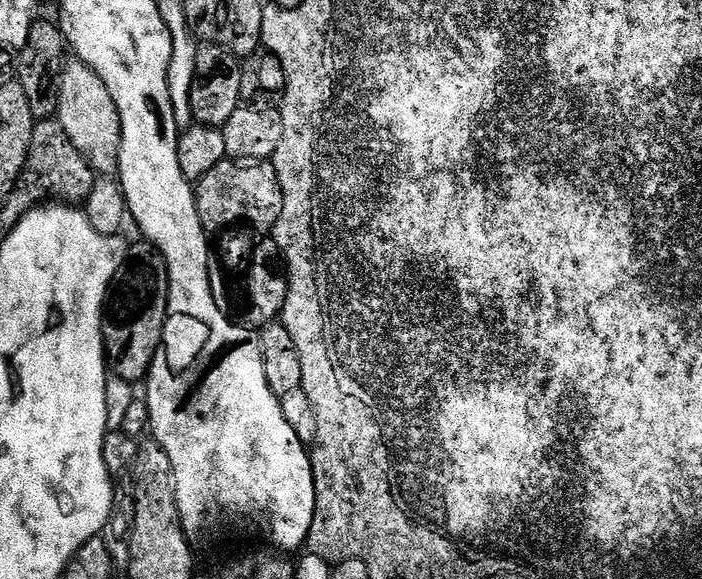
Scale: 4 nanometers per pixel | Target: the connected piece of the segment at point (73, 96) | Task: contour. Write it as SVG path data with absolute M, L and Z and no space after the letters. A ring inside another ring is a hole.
M75 56L65 59L56 88L56 117L73 148L100 176L111 175L118 166L121 122L104 82Z

